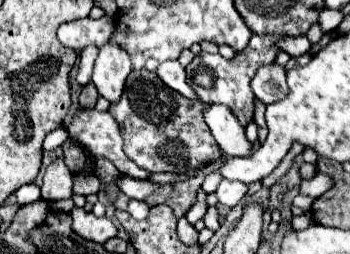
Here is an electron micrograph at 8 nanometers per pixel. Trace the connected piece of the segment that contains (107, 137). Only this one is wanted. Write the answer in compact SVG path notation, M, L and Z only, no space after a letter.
M96 109L78 111L68 133L70 137L76 137L92 157L108 157L120 173L134 179L146 179L150 175L122 151L120 127L110 113L100 113Z

